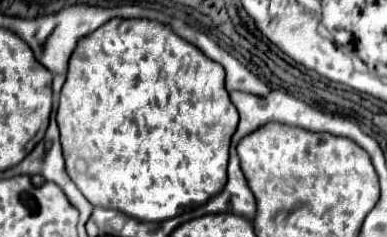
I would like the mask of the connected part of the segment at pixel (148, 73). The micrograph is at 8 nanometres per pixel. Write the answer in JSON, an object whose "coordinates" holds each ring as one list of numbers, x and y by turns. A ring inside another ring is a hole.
{"coordinates":[[114,17,110,19,110,23,104,23,98,31,78,41,78,47,74,49,74,55,70,57,70,69,66,75,66,83,60,93,56,121,60,127,60,143,62,143,62,153,66,161,66,173,76,183,80,193,94,207,118,209,138,221,166,221,192,207,206,203,210,197,220,193,222,187,226,185,228,147,230,147,230,137,234,135,236,125,238,125,238,111,228,97,228,91,225,89,225,71,223,67,220,67,220,63,214,63,212,59,202,55,198,47,194,47,192,43,186,43,164,23,150,21,150,19]]}

